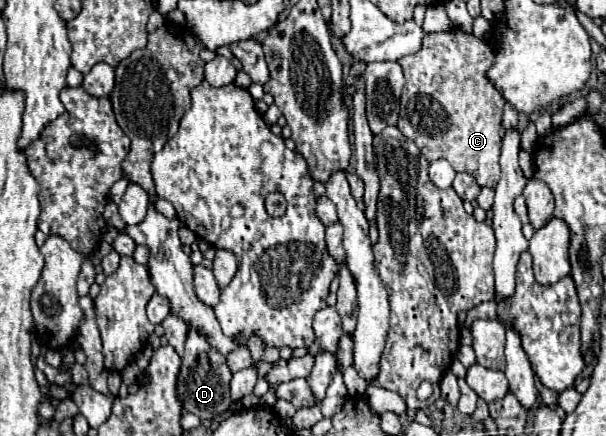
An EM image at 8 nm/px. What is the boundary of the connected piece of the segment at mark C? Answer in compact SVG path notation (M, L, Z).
M465 31L427 33L417 53L405 55L397 61L405 73L405 87L401 93L399 131L415 141L421 153L429 159L447 159L455 171L471 173L481 187L495 187L499 181L499 151L501 151L501 115L505 99L489 83L485 71L493 65L493 47L487 39L477 39Z

